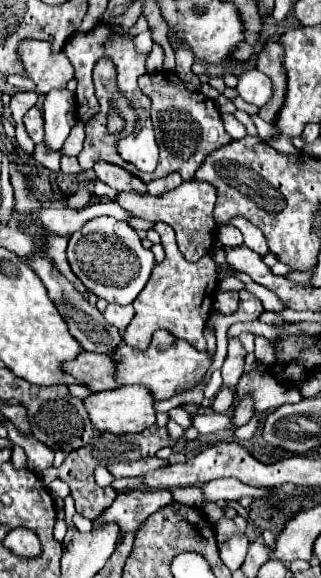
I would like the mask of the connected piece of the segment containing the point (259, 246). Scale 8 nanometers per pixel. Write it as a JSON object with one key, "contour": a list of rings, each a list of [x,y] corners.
{"contour":[[[233,218],[233,222],[231,222],[231,224],[233,224],[233,226],[237,226],[237,228],[243,232],[245,246],[249,246],[251,250],[255,250],[255,252],[257,252],[257,254],[261,254],[261,256],[269,254],[267,238],[265,238],[265,234],[263,234],[257,226],[253,226],[251,222],[247,222],[245,218]]]}

